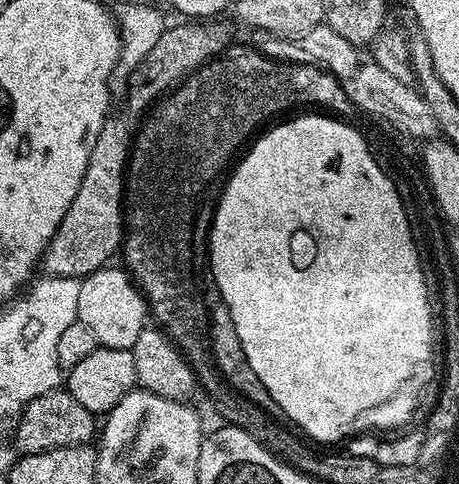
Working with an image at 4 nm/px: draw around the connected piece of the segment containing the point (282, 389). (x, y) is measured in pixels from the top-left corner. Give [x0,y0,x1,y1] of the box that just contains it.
[208,112,434,443]

